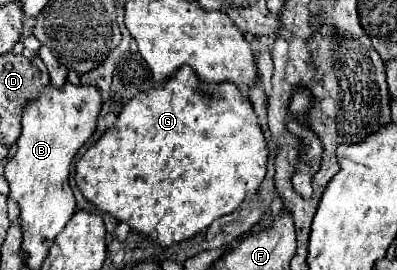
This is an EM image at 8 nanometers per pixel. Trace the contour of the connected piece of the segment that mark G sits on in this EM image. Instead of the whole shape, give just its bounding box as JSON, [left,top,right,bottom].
[76,66,268,246]

